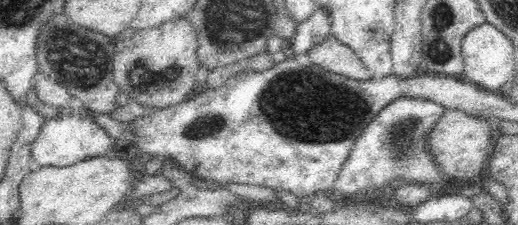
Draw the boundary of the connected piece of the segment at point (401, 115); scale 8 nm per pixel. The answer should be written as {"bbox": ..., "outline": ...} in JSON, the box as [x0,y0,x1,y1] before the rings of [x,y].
{"bbox":[332,98,449,200],"outline":[[[396,98],[384,106],[361,131],[332,188],[339,200],[378,199],[400,184],[442,186],[449,179],[427,148],[428,132],[436,126],[445,108],[423,98]]]}

